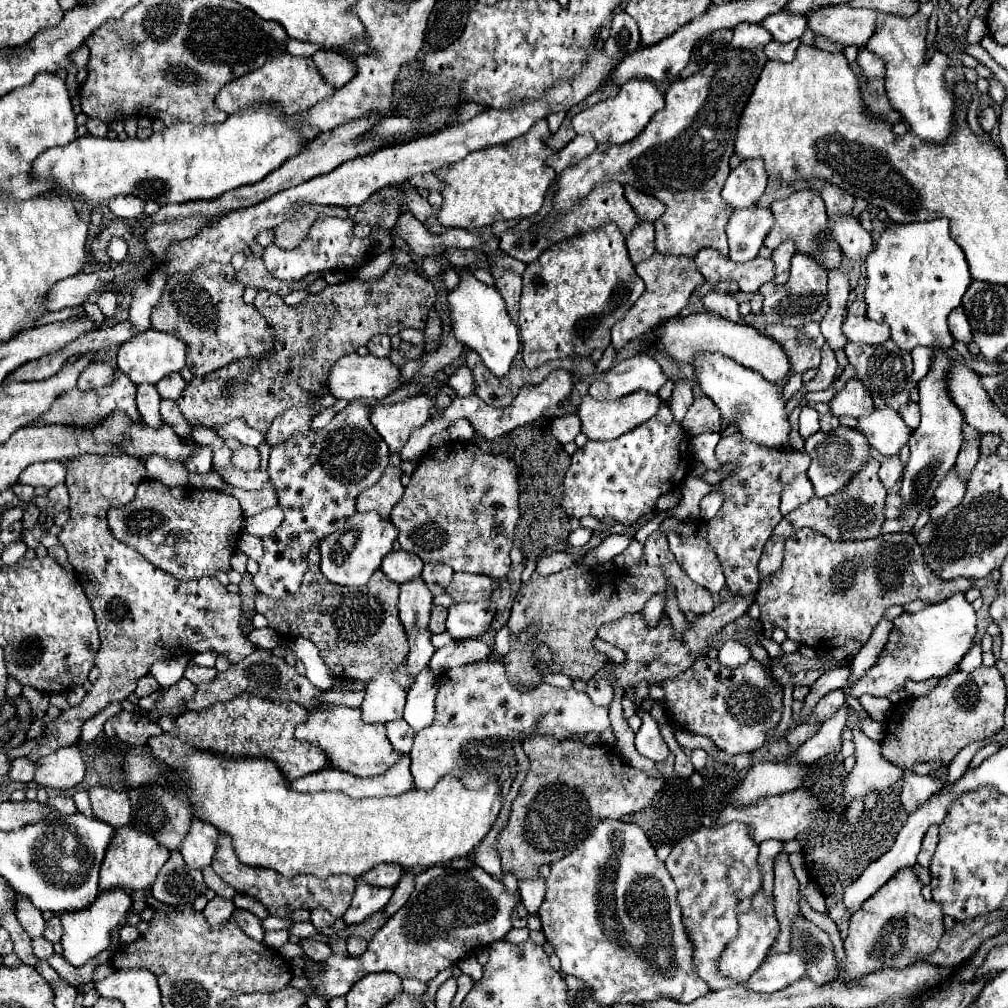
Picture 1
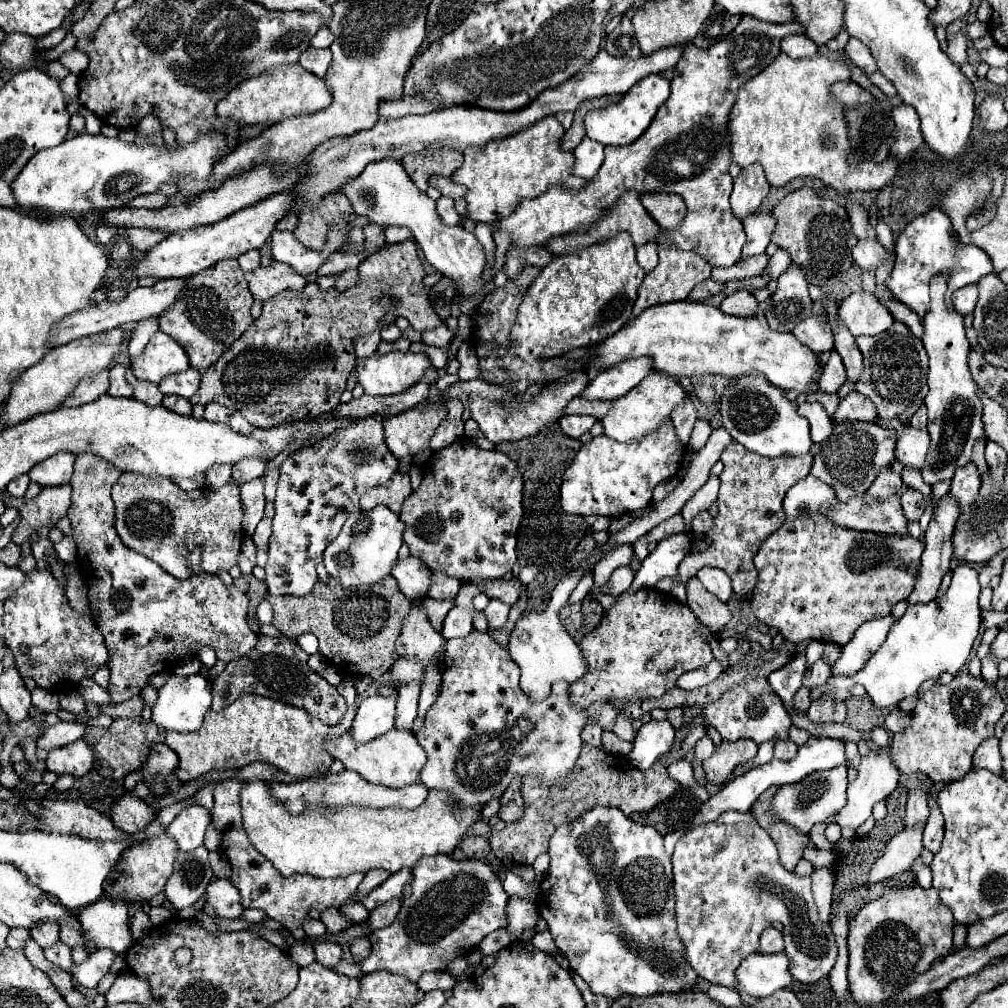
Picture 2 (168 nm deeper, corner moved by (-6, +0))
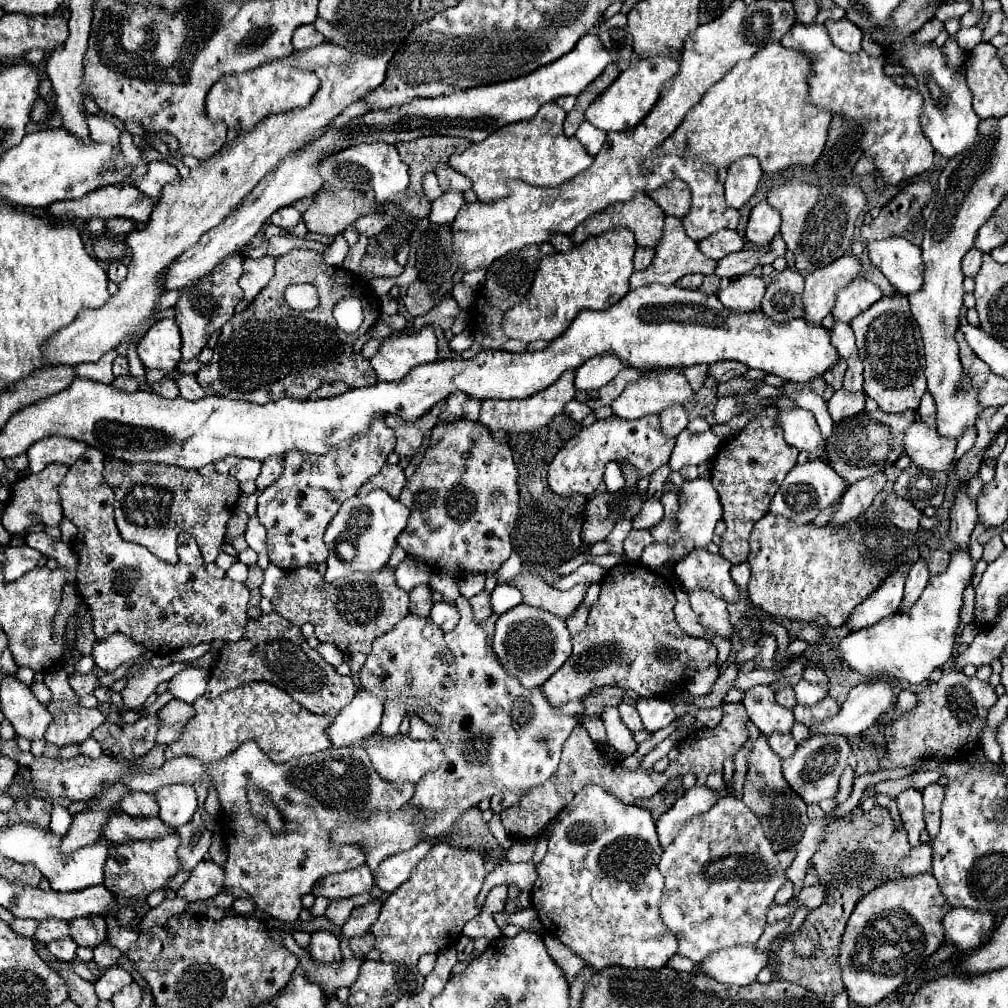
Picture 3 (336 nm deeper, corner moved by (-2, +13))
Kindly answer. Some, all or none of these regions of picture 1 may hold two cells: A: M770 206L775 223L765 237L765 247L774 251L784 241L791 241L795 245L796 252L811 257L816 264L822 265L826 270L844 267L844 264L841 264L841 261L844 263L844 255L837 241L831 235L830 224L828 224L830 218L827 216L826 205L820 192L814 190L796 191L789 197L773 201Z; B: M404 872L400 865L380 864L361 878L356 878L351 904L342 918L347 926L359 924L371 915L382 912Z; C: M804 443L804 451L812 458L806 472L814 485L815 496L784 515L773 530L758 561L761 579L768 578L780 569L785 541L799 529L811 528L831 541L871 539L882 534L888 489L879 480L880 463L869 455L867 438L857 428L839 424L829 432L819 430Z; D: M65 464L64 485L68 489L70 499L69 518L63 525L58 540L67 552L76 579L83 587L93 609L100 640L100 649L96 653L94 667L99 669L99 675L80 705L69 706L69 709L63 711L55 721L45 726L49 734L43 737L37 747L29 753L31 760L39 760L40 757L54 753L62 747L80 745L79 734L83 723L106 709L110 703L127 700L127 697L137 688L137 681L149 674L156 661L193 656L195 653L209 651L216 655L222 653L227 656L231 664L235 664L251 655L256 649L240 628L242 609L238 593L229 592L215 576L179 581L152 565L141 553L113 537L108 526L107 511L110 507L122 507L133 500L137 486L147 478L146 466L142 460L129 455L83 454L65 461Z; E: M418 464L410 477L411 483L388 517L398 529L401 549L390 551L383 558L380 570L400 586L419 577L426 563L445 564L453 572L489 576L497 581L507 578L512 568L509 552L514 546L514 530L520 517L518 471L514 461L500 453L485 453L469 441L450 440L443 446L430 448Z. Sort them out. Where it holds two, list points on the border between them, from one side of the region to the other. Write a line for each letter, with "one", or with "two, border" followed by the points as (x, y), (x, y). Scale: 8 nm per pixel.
A: one
B: two, border (359, 879), (374, 886), (393, 886)
C: two, border (871, 459), (839, 490), (827, 496), (815, 496)
D: one
E: two, border (401, 549), (413, 552), (424, 563)

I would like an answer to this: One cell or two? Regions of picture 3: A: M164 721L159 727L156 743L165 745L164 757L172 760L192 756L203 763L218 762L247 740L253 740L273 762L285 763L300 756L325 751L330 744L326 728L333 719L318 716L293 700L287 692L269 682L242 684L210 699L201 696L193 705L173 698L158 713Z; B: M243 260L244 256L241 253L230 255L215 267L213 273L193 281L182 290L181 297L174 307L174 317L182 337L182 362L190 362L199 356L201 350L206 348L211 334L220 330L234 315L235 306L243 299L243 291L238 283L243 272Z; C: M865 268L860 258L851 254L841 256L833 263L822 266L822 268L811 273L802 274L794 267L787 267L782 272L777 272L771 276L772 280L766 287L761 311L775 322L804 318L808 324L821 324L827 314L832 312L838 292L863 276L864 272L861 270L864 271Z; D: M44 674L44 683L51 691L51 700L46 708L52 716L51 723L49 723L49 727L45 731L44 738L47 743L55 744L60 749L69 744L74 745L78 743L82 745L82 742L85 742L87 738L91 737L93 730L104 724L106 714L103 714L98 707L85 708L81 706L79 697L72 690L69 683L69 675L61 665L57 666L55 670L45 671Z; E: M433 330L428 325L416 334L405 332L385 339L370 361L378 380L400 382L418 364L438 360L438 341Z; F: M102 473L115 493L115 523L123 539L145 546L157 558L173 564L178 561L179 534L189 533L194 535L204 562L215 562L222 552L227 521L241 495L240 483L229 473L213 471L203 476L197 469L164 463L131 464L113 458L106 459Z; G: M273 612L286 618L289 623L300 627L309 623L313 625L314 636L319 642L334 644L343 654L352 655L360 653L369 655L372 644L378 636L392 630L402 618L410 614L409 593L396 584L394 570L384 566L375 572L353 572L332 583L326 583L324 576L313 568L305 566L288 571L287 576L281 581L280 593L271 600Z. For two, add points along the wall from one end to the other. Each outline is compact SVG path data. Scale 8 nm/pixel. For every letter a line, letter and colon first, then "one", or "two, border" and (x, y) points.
A: two, border (192, 705), (193, 715), (184, 724), (179, 738), (165, 745)
B: one
C: two, border (804, 274), (801, 298), (804, 317)
D: one
E: one
F: one
G: one

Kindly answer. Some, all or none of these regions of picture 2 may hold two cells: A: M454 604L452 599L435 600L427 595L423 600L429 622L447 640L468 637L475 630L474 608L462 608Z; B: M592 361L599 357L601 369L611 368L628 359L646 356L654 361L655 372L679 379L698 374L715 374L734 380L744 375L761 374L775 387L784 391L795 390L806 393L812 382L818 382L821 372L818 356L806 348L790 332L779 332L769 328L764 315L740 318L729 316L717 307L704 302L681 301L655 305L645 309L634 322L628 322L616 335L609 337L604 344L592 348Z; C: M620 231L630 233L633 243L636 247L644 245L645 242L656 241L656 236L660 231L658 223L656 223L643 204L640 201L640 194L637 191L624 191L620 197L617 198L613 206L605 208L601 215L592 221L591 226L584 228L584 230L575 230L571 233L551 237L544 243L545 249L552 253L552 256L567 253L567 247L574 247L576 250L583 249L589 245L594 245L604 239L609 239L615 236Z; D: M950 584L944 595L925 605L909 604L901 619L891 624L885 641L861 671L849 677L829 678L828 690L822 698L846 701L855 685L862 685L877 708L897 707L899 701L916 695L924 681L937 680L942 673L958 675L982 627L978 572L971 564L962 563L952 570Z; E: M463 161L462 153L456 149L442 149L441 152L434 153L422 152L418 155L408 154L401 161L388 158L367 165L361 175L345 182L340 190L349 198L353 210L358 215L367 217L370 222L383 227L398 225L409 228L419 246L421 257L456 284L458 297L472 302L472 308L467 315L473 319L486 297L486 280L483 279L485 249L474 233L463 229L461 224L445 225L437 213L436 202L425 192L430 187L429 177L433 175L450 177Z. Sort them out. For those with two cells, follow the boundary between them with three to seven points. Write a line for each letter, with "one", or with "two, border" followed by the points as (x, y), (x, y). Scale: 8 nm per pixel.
A: two, border (454, 606), (444, 617), (440, 631)
B: one
C: one
D: one
E: two, border (400, 161), (408, 177), (424, 191)

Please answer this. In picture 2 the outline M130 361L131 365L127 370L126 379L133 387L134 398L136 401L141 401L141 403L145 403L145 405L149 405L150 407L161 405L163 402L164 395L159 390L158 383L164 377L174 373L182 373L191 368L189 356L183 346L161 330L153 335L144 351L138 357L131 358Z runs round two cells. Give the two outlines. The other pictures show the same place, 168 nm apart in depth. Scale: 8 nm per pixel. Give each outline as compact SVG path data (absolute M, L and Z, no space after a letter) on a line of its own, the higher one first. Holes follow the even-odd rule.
M157 331L138 357L130 359L132 375L158 385L164 377L191 368L185 349L173 337Z
M131 368L127 370L126 379L133 387L133 395L136 401L141 401L141 403L145 403L145 405L149 405L150 407L162 404L164 395L159 390L158 385L133 376Z

